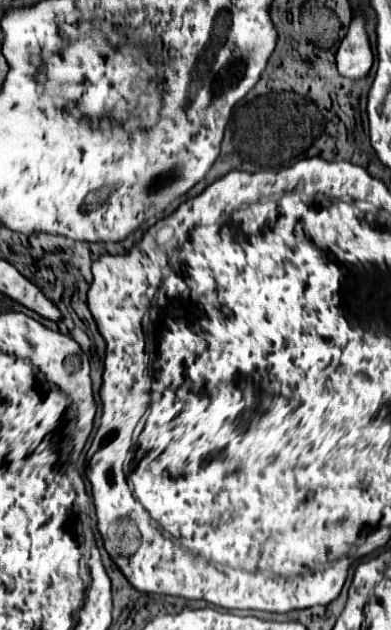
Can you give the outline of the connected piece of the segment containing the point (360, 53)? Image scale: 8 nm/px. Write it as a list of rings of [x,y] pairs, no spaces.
[[[352,19],[346,37],[336,51],[338,73],[350,81],[364,79],[372,67],[372,51],[362,19]]]

